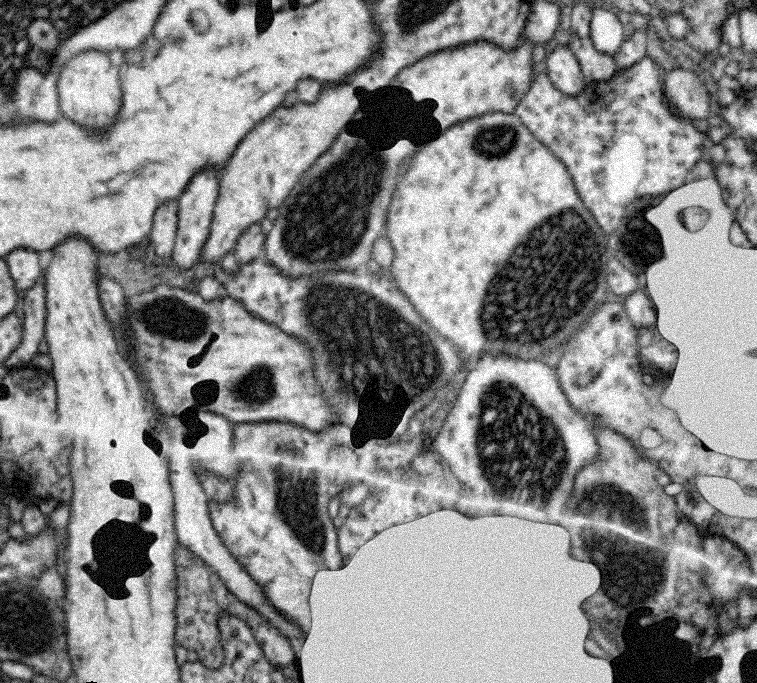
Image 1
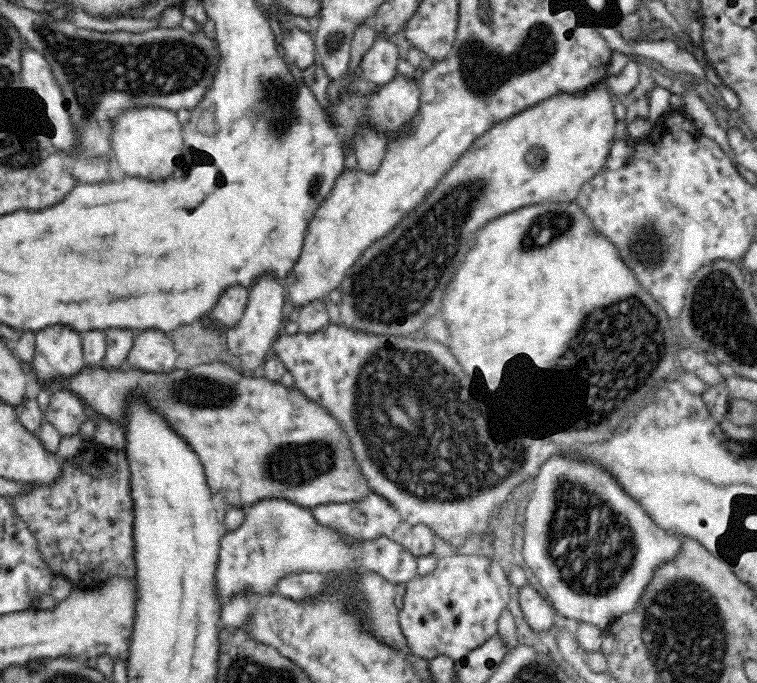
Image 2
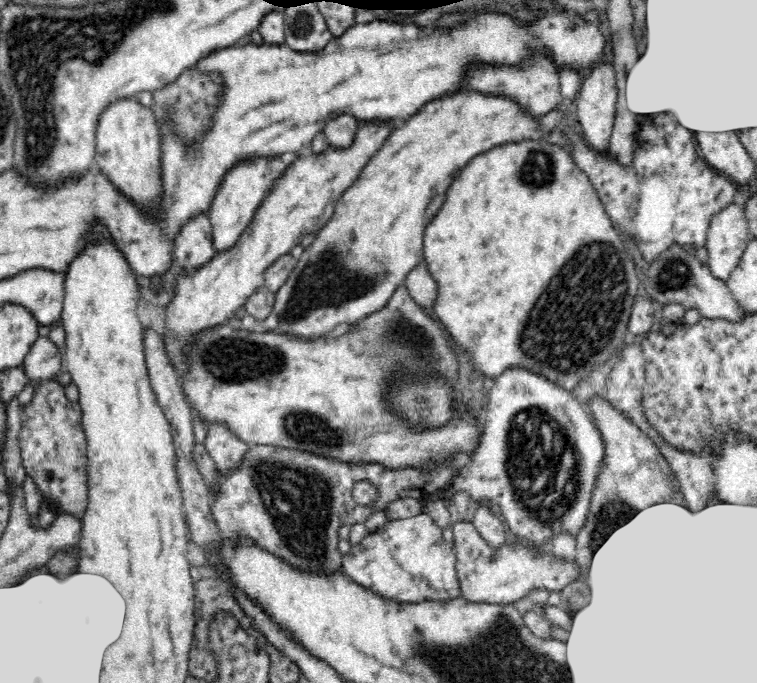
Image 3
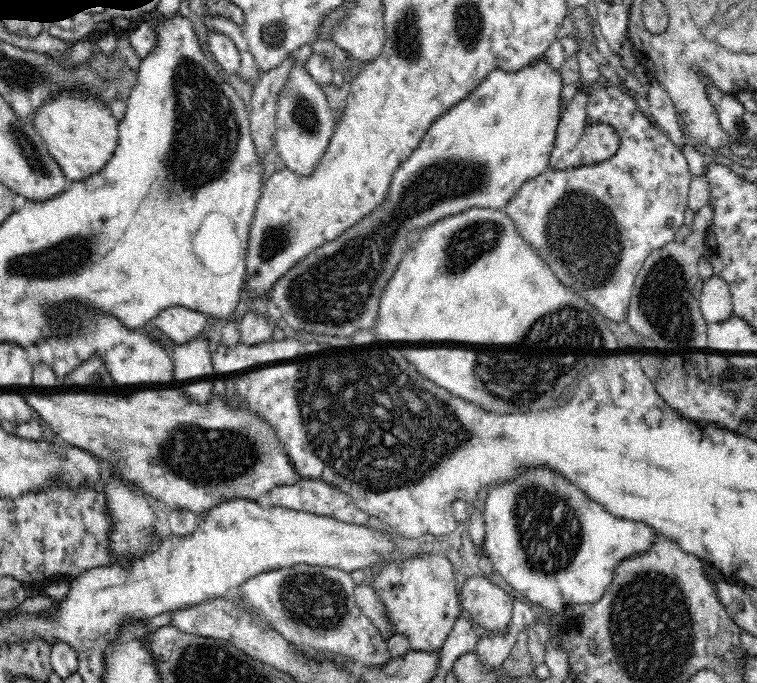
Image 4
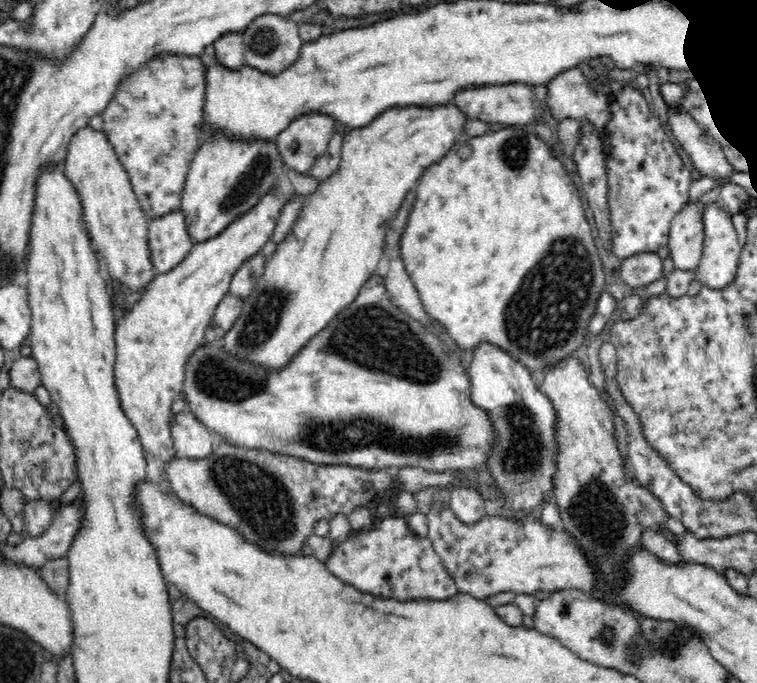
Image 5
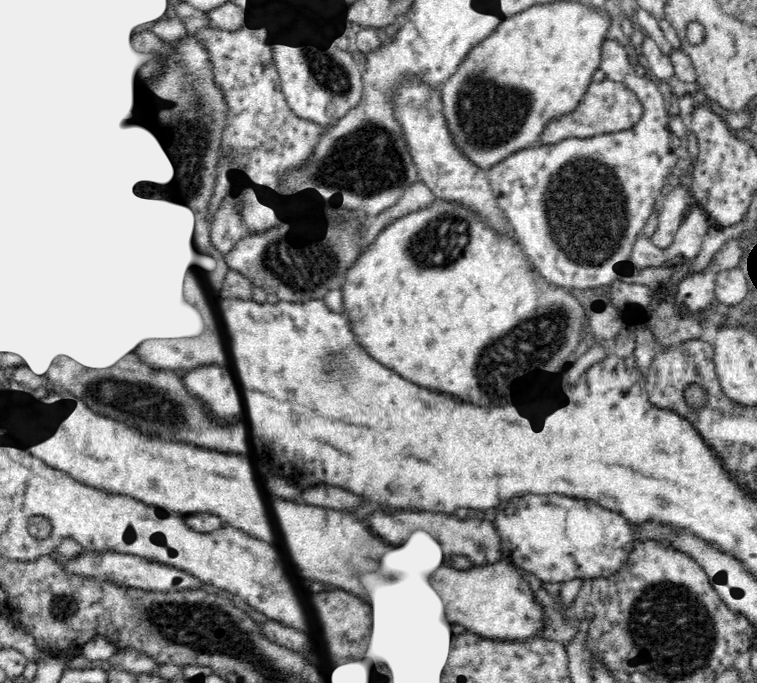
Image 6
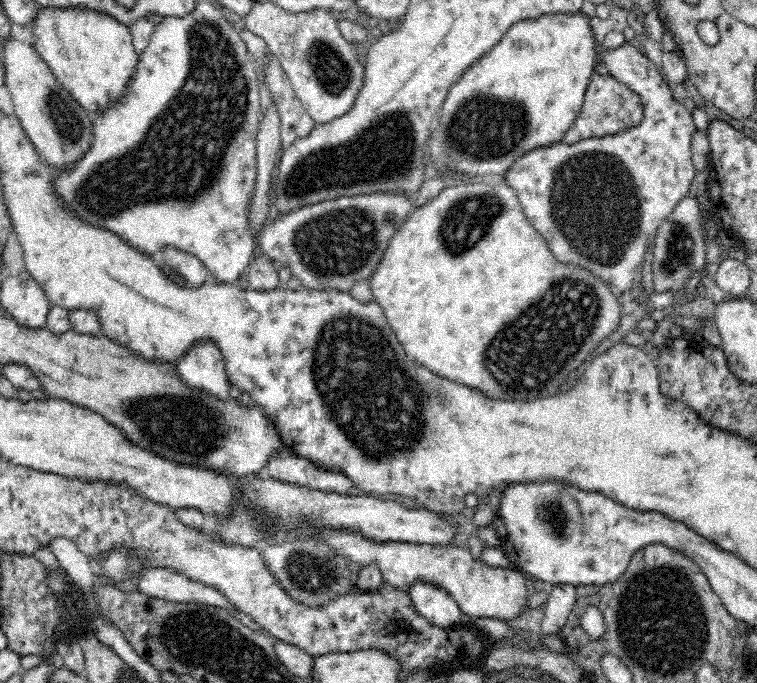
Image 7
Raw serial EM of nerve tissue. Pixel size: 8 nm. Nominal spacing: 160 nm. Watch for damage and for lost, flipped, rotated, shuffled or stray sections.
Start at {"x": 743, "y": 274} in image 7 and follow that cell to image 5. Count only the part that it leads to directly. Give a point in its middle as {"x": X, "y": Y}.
{"x": 686, "y": 244}

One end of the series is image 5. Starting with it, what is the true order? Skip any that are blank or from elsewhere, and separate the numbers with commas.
5, 3, 1, 2, 4, 7, 6

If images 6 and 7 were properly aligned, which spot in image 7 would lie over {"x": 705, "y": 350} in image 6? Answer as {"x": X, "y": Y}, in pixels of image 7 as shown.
{"x": 709, "y": 348}

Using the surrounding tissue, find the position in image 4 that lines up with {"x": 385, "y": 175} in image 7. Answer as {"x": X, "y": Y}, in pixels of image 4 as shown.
{"x": 368, "y": 221}

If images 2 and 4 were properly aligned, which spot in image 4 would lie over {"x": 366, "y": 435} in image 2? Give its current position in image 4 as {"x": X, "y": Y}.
{"x": 315, "y": 420}

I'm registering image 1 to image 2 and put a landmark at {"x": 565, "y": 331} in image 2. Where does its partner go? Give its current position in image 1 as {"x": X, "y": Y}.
{"x": 497, "y": 254}

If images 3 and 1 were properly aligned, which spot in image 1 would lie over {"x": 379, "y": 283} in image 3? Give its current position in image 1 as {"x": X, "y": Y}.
{"x": 353, "y": 248}

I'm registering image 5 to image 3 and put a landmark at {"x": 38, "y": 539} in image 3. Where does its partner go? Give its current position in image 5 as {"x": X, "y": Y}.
{"x": 19, "y": 560}

